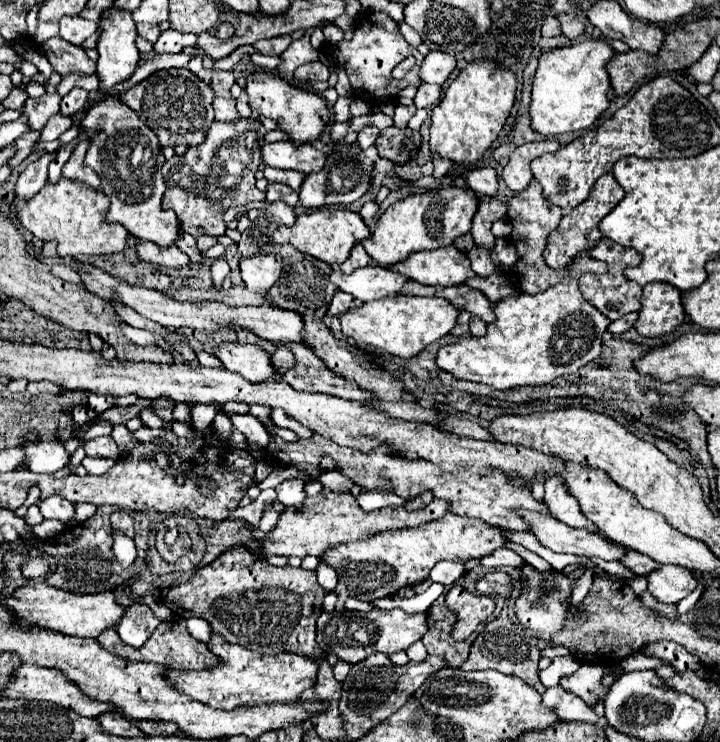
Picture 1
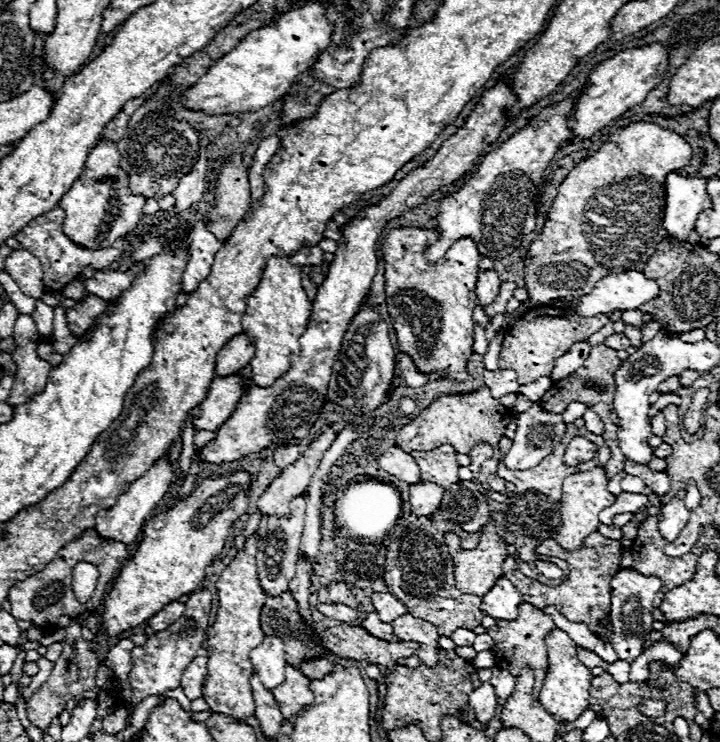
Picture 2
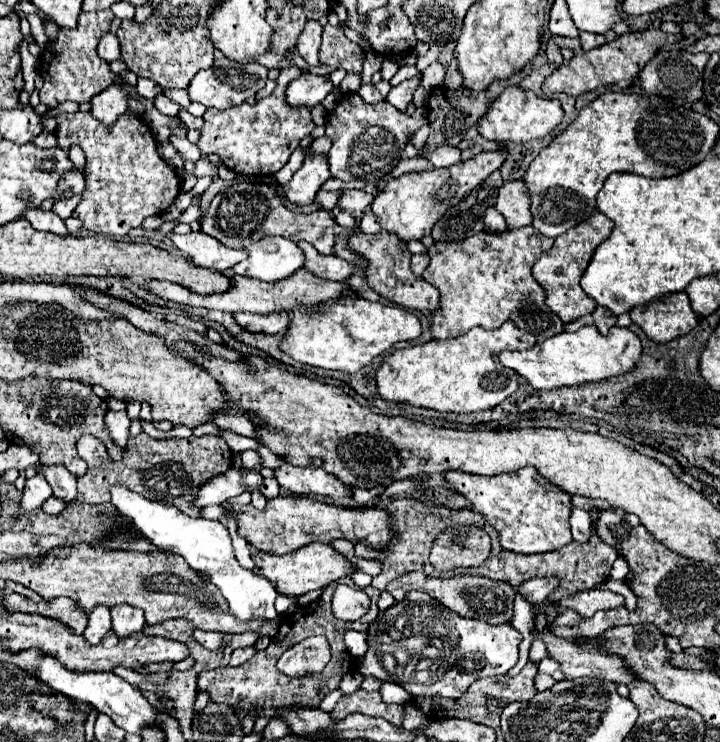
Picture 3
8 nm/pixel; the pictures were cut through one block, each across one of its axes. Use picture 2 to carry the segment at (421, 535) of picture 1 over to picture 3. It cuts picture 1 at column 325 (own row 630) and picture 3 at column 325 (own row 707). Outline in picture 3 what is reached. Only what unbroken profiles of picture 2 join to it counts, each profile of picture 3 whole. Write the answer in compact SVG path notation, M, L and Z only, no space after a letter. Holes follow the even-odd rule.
M314 542L282 556L252 548L252 558L256 562L254 572L268 578L276 586L276 590L286 596L302 596L306 592L326 588L330 582L336 582L344 576L352 576L356 572L354 564L348 562L342 552L334 550L332 544L324 544L324 542Z

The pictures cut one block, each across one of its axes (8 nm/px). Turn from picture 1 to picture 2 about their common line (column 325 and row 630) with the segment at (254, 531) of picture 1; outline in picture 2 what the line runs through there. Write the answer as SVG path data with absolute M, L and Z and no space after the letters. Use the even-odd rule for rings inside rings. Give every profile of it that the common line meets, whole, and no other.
M522 602L518 606L518 618L516 620L498 620L488 634L494 640L492 652L496 658L496 668L498 670L508 670L512 676L516 676L522 668L532 668L534 670L534 692L532 696L536 698L540 694L540 688L544 684L546 672L548 672L548 652L546 652L546 636L554 628L554 620L550 614L540 612L536 606Z

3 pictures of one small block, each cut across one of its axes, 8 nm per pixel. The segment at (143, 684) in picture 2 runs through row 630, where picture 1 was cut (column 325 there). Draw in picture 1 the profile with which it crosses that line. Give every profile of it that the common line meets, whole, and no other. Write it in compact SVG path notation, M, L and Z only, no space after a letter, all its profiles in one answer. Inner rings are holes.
M336 140L334 150L328 154L324 168L320 172L306 176L302 190L300 190L300 202L306 208L352 204L368 192L368 188L372 184L372 170L374 170L374 160L370 160L364 154L364 150L358 146L358 142L346 144L344 140Z

